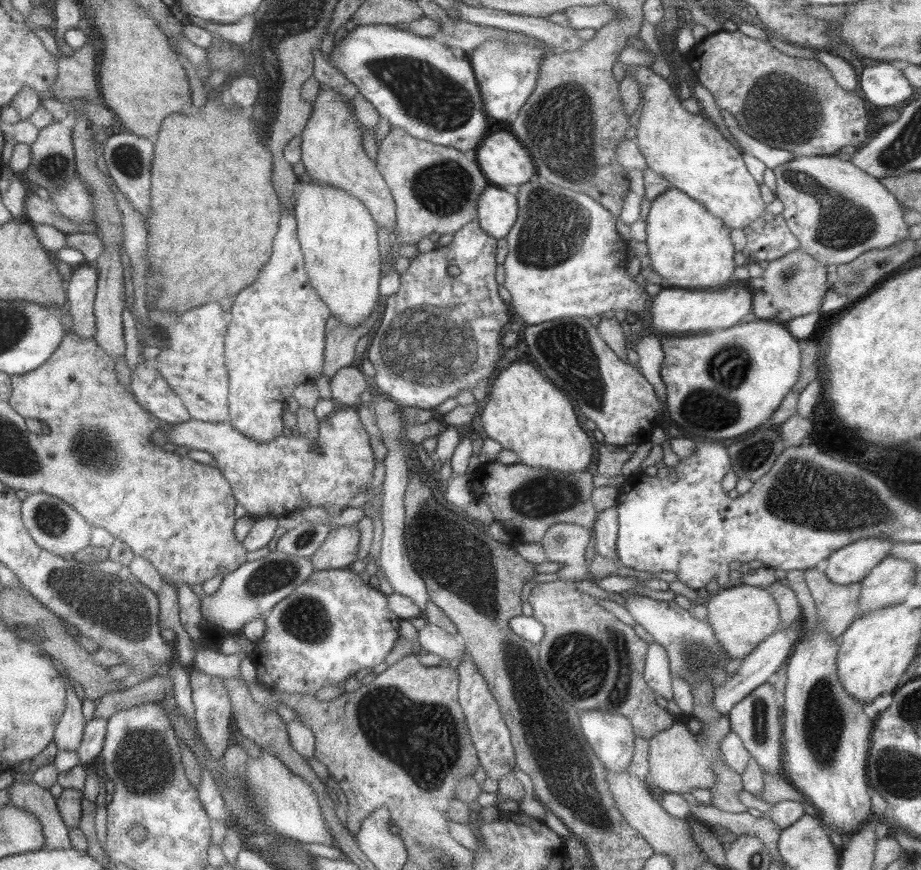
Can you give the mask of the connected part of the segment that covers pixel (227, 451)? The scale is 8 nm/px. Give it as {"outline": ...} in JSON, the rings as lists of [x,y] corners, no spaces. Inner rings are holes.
{"outline":[[[336,405],[332,413],[319,422],[318,436],[315,441],[307,439],[304,435],[288,436],[280,435],[270,442],[258,442],[239,430],[228,421],[204,422],[190,419],[181,424],[161,424],[161,428],[167,432],[168,448],[188,446],[194,450],[204,450],[215,458],[214,465],[229,480],[238,504],[246,509],[246,512],[255,518],[284,517],[288,513],[295,512],[300,506],[315,506],[326,510],[330,505],[340,506],[342,510],[348,508],[348,503],[359,495],[362,489],[369,487],[374,476],[374,452],[370,447],[370,435],[360,422],[357,409],[348,405]]]}

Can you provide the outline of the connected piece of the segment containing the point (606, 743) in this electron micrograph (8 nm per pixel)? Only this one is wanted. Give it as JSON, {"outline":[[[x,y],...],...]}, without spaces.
{"outline":[[[586,710],[580,714],[581,729],[606,769],[628,773],[635,753],[633,724],[622,715]]]}

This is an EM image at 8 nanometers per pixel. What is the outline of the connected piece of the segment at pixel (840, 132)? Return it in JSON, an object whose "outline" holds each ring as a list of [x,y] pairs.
{"outline":[[[736,31],[709,34],[700,41],[685,59],[698,82],[712,93],[720,109],[734,115],[741,129],[752,138],[794,155],[836,155],[845,146],[859,148],[868,138],[868,110],[858,92],[850,92],[838,85],[829,68],[812,58],[794,58],[780,52],[764,38],[750,38]]]}

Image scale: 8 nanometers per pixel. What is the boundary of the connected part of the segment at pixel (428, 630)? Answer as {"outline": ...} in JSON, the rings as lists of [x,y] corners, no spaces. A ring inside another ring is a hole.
{"outline":[[[428,623],[418,634],[421,647],[432,654],[438,654],[438,658],[460,662],[464,655],[468,655],[462,640],[434,624]]]}

